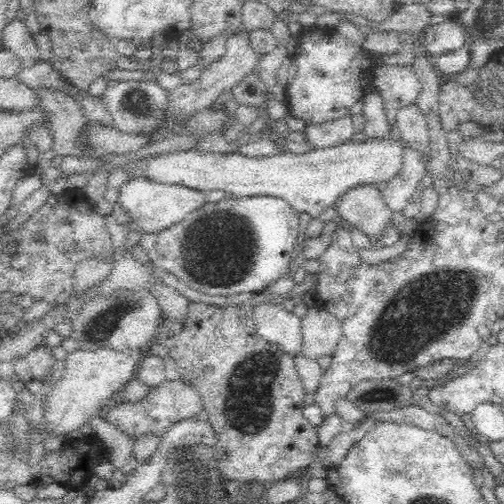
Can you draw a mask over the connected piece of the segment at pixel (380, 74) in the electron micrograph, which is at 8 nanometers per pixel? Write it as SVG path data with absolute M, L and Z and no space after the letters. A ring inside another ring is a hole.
M383 64L374 67L372 86L376 86L384 99L384 110L388 118L388 129L396 123L396 112L402 106L412 104L419 96L421 87L418 77L412 68Z

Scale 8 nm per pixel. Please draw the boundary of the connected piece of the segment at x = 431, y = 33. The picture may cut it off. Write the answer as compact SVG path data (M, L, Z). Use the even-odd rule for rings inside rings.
M452 16L434 25L428 25L422 30L423 44L427 56L433 61L438 56L454 52L454 49L469 45L465 30Z

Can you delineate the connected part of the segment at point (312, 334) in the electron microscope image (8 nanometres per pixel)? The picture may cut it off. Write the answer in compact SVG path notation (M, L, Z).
M308 308L301 318L301 331L302 352L310 359L319 359L333 353L341 335L341 324L328 310Z

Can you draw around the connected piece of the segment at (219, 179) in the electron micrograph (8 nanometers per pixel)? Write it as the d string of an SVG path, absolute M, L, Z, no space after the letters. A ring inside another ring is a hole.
M358 134L343 143L326 148L313 149L303 154L280 150L272 156L248 158L240 153L196 152L194 148L176 150L142 158L132 164L131 176L145 176L162 184L181 184L197 191L222 190L228 196L282 197L290 208L318 218L329 206L333 206L350 189L362 184L381 186L398 176L406 156L404 139L364 137Z

